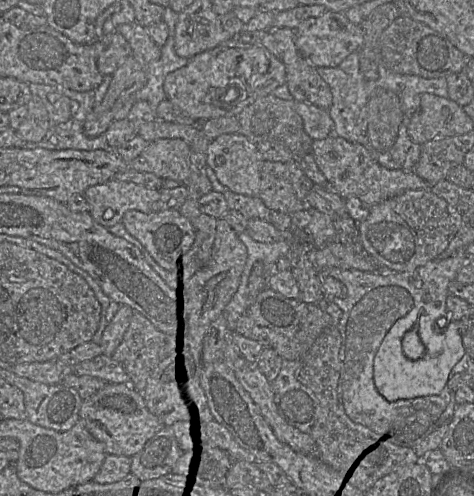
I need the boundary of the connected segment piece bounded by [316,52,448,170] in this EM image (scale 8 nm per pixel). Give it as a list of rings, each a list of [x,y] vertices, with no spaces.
[[[359,52],[347,56],[337,67],[317,67],[320,77],[332,93],[332,106],[328,109],[334,122],[334,135],[349,142],[361,144],[383,167],[390,170],[403,168],[406,155],[412,146],[408,125],[418,109],[423,94],[448,98],[446,78],[425,79],[401,75],[389,70],[380,62],[379,77],[368,81],[360,71]]]

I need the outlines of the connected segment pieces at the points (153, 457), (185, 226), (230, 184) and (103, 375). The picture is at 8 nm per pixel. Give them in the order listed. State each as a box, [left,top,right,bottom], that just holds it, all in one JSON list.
[[130,425,182,480],[121,209,195,268],[207,134,263,197],[73,353,128,383]]

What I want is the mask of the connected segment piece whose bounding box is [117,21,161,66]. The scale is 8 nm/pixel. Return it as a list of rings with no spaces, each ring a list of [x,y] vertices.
[[[136,21],[120,25],[117,31],[129,43],[131,55],[145,66],[160,58],[161,47],[154,42],[147,29]]]

